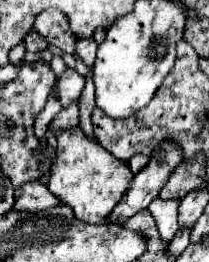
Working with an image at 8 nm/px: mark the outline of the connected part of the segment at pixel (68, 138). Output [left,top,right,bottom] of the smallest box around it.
[45,127,133,223]

